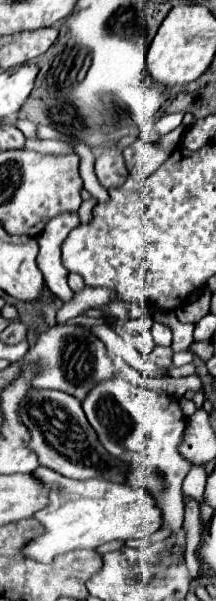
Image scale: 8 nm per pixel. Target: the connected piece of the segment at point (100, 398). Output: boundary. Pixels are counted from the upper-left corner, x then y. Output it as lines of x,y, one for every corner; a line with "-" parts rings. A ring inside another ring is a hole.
115,374
91,388
83,400
83,412
95,428
103,448
127,464
127,484
137,484
153,496
161,510
163,528
171,530
171,534
181,530
185,506
181,484
191,470
191,462
179,452
187,426
179,400
149,388
133,388
125,378
119,380
119,374

